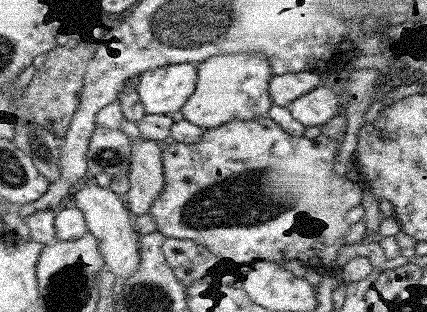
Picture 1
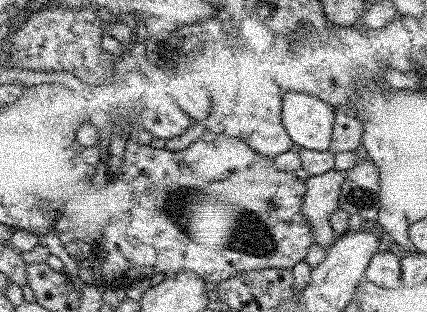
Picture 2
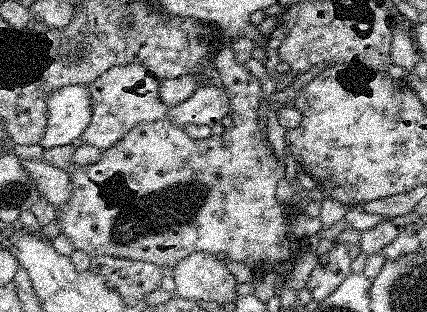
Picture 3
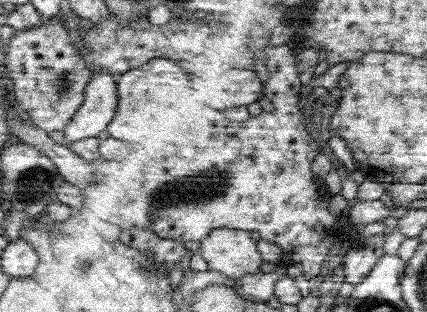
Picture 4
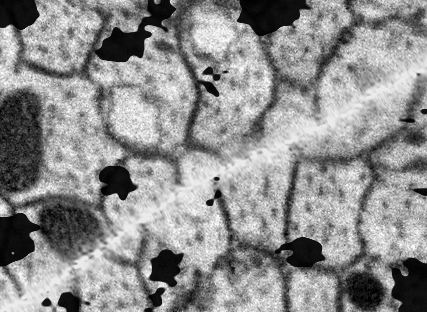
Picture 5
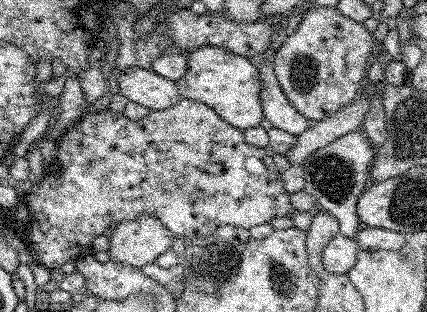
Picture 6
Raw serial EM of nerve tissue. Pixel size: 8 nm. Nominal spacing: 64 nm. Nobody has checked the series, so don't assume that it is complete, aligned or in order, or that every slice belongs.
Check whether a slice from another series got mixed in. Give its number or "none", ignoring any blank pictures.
5

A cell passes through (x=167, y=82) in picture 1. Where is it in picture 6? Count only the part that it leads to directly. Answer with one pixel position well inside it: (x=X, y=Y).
(x=277, y=111)

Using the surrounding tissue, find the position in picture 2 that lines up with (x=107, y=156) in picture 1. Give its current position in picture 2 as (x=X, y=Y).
(x=358, y=196)

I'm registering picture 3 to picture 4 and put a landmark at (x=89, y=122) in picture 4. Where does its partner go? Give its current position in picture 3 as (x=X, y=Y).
(x=61, y=131)

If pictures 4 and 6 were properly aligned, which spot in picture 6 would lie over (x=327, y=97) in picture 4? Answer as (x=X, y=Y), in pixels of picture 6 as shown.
(x=49, y=87)

